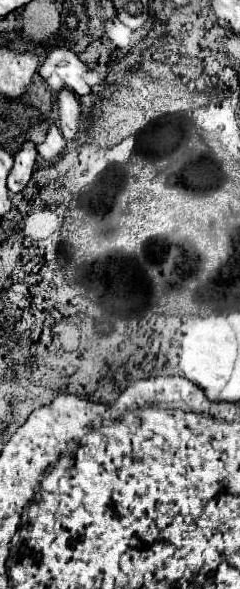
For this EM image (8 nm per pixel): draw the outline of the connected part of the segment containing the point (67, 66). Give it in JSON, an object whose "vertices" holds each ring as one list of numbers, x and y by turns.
{"vertices":[[51,48,51,50,47,50,47,56,39,66,39,76,43,80,47,80,51,74,57,74,65,82,65,86,69,90,83,96,83,94,91,92,91,88,83,80,83,74,87,70,89,70,87,64,81,62,71,50,67,50,67,48]]}

